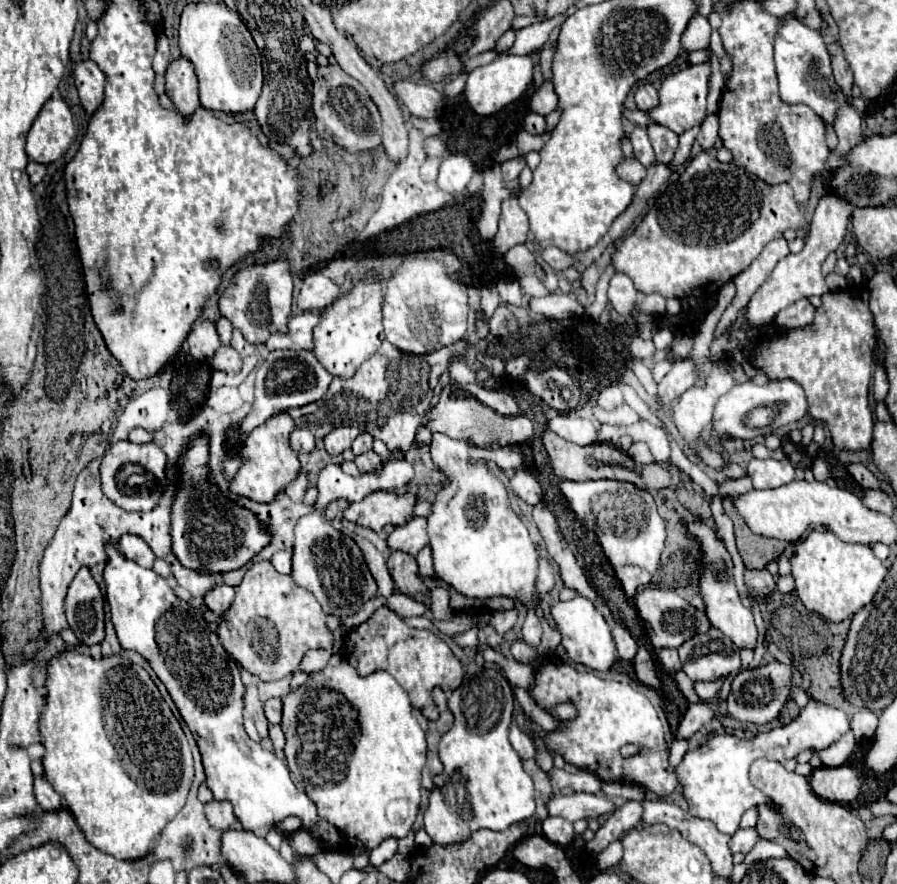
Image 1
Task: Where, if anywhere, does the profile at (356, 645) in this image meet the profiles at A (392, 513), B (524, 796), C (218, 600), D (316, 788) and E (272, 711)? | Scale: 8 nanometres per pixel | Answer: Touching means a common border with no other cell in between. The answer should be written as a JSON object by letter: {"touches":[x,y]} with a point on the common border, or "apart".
{"A":"apart","B":{"touches":[459,685]},"C":"apart","D":{"touches":[378,670]},"E":"apart"}

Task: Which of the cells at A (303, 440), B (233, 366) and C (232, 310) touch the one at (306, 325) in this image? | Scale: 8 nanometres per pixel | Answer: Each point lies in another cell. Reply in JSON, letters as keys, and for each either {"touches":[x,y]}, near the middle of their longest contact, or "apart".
{"A":"apart","B":"apart","C":{"touches":[279,331]}}

